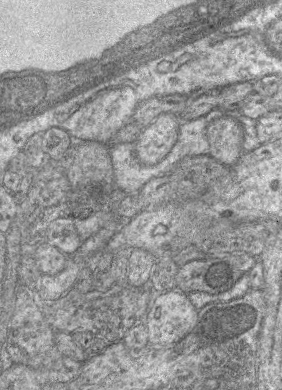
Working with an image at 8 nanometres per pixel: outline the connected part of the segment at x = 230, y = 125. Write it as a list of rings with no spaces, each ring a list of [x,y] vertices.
[[[225,117],[216,119],[207,128],[210,153],[220,163],[232,167],[244,153],[242,143],[244,131],[235,119]]]

